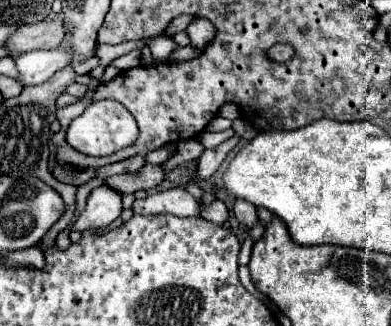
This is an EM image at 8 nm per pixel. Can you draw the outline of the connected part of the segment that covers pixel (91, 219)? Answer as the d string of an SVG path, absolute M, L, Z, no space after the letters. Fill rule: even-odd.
M97 187L91 191L87 205L83 213L67 227L67 233L71 231L89 231L97 227L107 227L113 221L117 221L121 215L121 195L117 191L111 191L109 187Z

